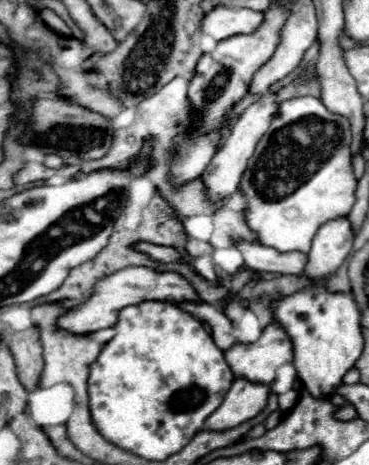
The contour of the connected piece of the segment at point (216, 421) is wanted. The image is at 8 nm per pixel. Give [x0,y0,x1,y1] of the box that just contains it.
[203,379,269,431]

